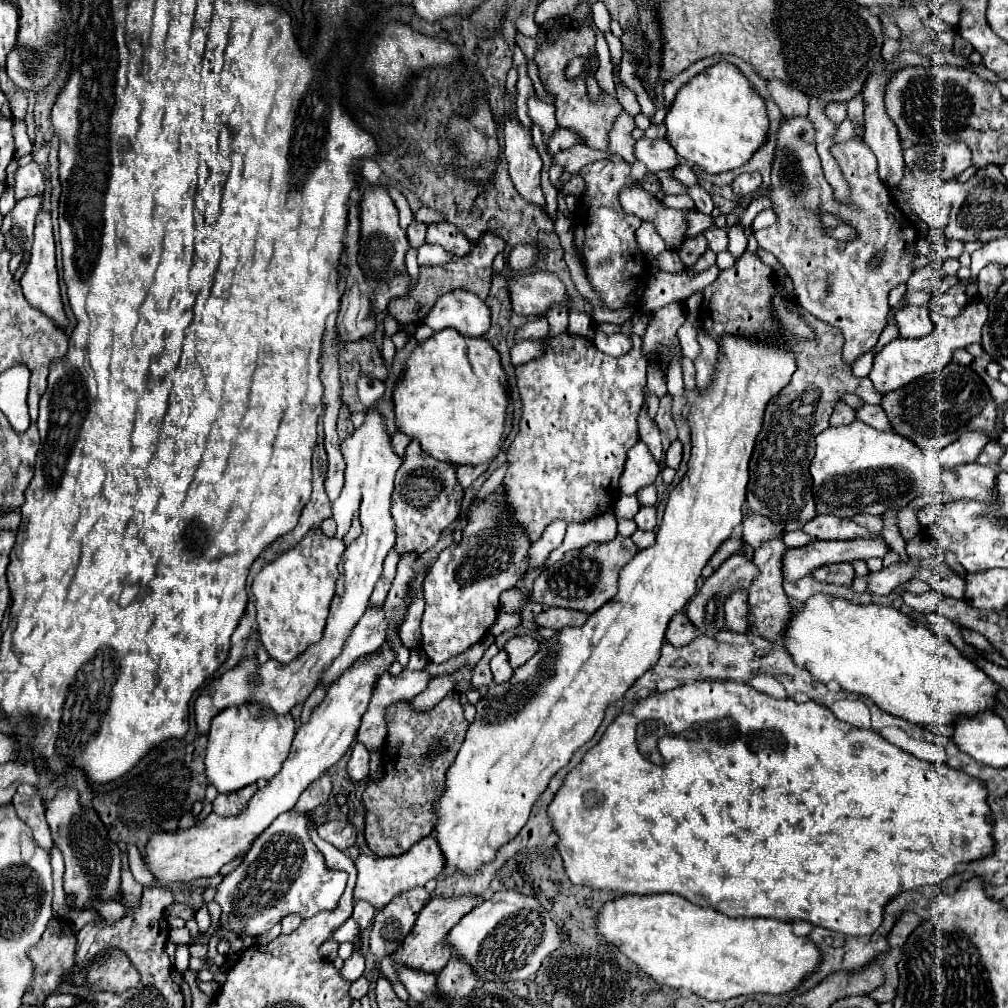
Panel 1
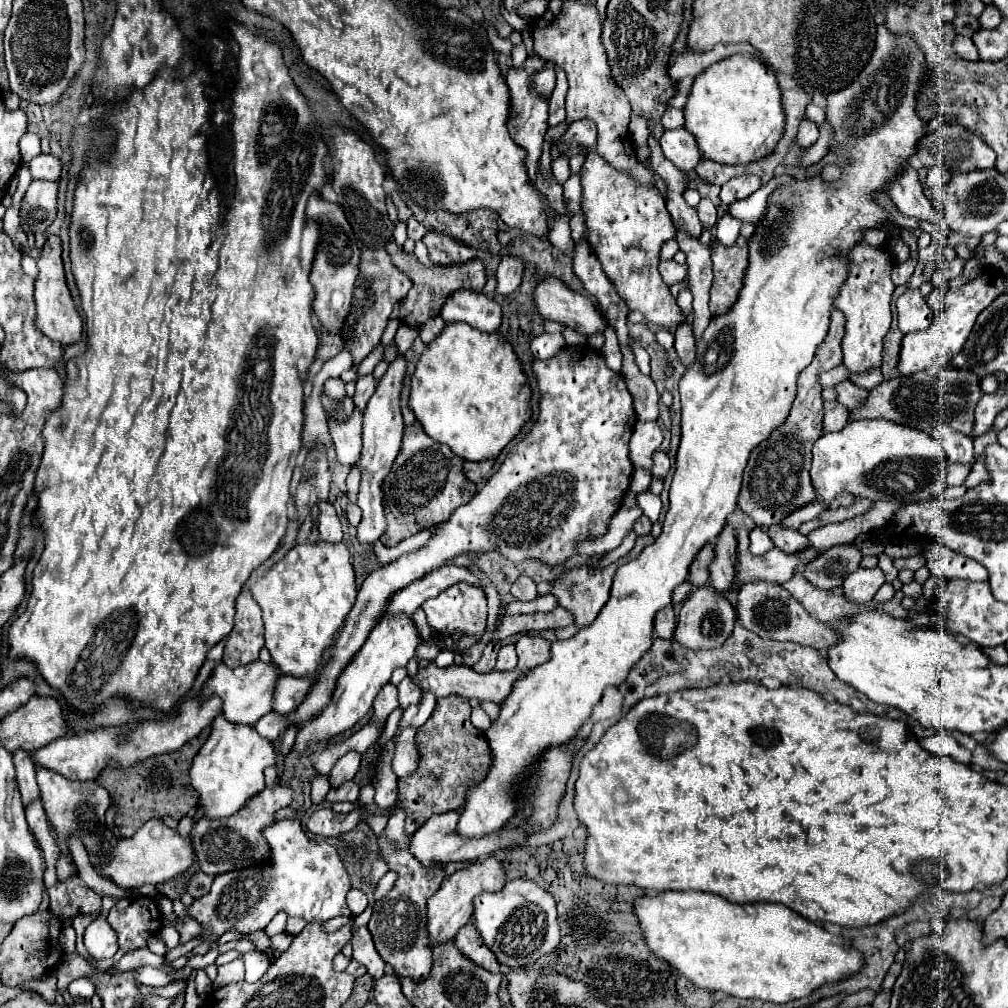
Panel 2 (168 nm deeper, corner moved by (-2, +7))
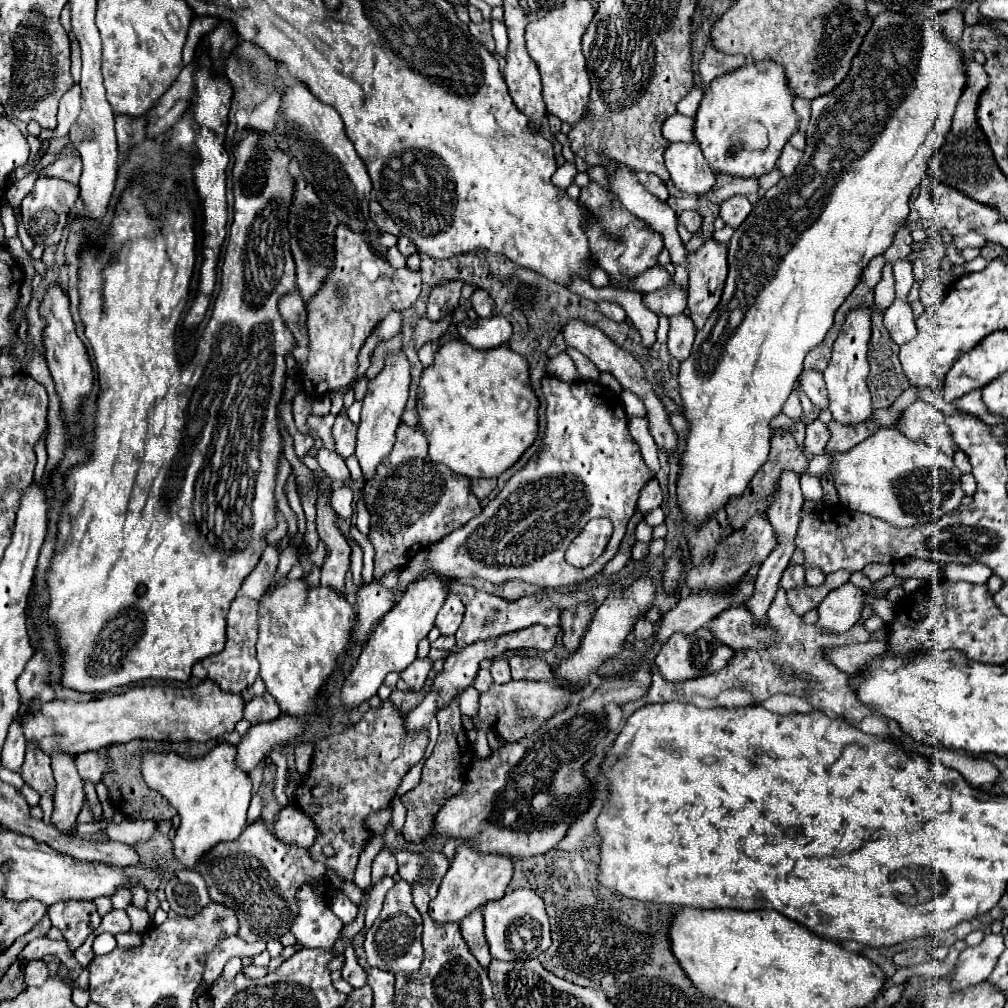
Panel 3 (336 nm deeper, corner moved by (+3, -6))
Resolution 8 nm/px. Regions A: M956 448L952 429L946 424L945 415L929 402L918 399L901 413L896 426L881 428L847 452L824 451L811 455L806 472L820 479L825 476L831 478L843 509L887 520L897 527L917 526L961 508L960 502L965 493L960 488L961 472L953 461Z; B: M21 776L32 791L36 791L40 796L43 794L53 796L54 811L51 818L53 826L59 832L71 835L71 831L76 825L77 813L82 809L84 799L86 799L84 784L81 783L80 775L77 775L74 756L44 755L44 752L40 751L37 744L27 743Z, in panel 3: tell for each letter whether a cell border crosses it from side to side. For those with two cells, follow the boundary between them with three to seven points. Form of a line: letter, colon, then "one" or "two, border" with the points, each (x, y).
A: two, border (895, 428), (915, 441), (934, 445), (952, 459)
B: two, border (50, 755), (52, 775), (55, 782), (53, 796)

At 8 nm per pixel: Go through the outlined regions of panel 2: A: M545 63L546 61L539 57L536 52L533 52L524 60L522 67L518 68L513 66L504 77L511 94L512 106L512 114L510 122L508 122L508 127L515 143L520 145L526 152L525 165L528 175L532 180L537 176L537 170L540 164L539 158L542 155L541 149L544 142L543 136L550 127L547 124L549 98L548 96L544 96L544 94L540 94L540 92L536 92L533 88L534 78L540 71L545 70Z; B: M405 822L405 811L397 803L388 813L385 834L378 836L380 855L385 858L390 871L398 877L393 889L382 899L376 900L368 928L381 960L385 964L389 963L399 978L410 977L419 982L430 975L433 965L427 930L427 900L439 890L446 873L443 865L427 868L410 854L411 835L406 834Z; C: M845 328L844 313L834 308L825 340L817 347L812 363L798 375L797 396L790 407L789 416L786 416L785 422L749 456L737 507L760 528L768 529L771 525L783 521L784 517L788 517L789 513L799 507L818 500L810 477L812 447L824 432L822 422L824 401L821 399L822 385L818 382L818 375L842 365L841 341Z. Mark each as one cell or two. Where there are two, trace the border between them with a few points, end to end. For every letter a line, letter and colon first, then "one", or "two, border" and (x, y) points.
A: one
B: one
C: one

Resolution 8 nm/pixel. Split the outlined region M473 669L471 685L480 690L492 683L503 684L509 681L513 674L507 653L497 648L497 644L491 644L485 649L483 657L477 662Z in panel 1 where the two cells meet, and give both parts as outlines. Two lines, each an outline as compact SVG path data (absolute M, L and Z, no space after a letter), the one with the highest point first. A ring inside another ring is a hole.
M491 644L488 648L485 649L485 653L483 657L477 662L473 669L473 677L471 678L471 685L474 688L478 688L480 690L484 689L484 687L489 686L494 683L493 673L490 669L490 661L493 656L499 652L499 648L497 648L497 644Z
M499 650L496 656L491 658L490 669L493 673L494 683L503 684L503 682L509 681L514 671L510 666L505 650Z

